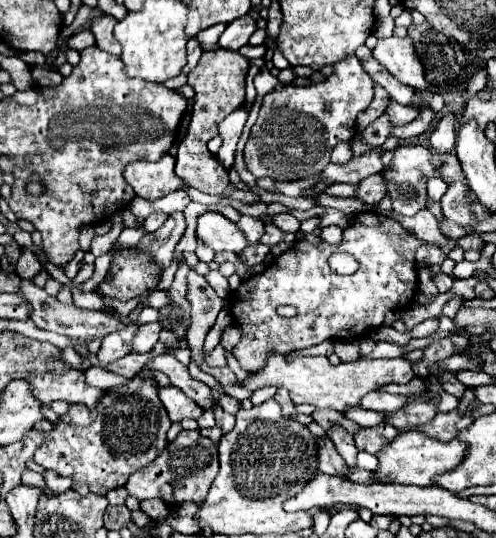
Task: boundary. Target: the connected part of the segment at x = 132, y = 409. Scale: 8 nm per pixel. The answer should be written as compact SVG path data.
M137 374L129 384L105 390L95 410L77 404L69 406L69 412L53 424L53 430L43 434L43 444L33 460L43 468L55 470L59 476L71 478L73 490L81 496L89 492L107 494L113 488L125 486L133 472L153 462L167 446L165 434L171 420L157 392L159 384L153 376Z

